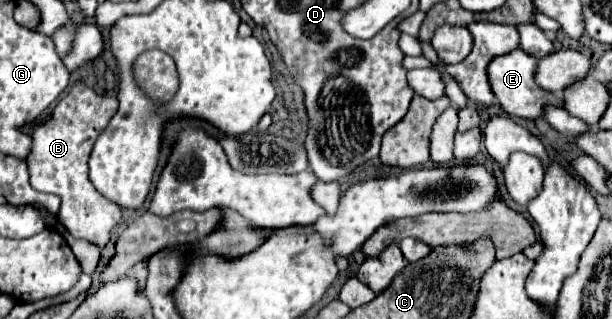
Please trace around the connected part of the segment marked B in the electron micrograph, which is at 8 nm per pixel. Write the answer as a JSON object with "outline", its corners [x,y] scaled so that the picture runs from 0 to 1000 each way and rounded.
{"outline":[[[127,251],[114,288],[95,320],[85,351],[85,370],[56,408],[52,464],[39,495],[49,545],[52,589],[65,602],[82,602],[101,621],[95,665],[95,696],[121,740],[150,759],[160,777],[170,777],[180,752],[183,715],[199,690],[199,652],[176,633],[176,621],[157,602],[154,577],[144,558],[144,502],[154,464],[154,445],[176,395],[183,364],[193,345],[193,313],[176,298],[160,298]]]}

